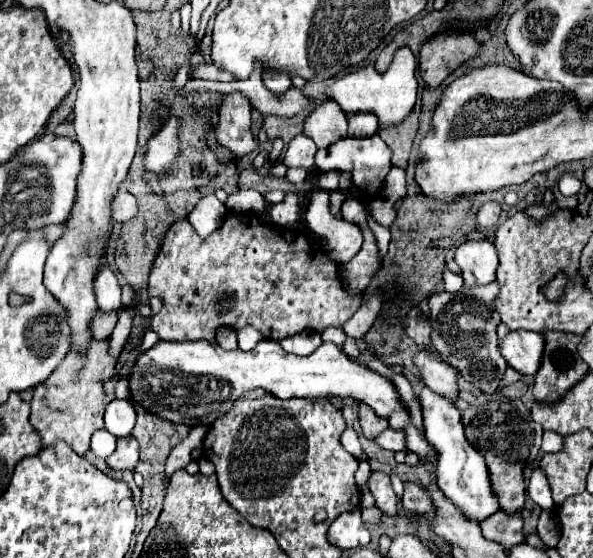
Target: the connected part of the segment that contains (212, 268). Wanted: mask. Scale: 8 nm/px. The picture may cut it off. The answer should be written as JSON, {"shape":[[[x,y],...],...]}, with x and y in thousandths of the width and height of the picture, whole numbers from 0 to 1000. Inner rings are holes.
{"shape":[[[384,382],[378,400],[351,425],[337,425],[327,407],[320,403],[317,392],[304,392],[297,396],[277,432],[273,432],[273,443],[260,464],[260,475],[256,475],[256,489],[253,489],[253,500],[250,500],[250,529],[253,532],[266,532],[273,536],[273,554],[263,568],[256,568],[256,590],[270,600],[270,608],[361,608],[364,604],[364,593],[371,586],[391,586],[391,590],[408,590],[411,582],[425,582],[432,586],[435,593],[442,593],[445,604],[459,608],[459,611],[476,611],[482,604],[492,604],[499,597],[509,597],[509,593],[533,593],[533,597],[543,597],[550,586],[563,582],[563,586],[577,586],[607,550],[607,532],[594,532],[587,522],[580,522],[580,511],[573,504],[573,489],[570,489],[570,475],[563,468],[553,464],[550,450],[540,443],[540,435],[533,428],[513,428],[513,425],[492,425],[492,414],[465,414],[465,410],[455,410],[449,403],[442,403],[428,385],[408,385],[408,382]]]}

